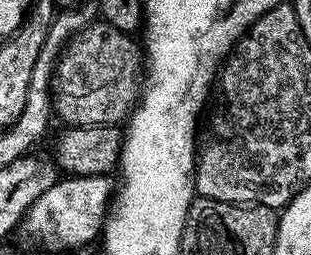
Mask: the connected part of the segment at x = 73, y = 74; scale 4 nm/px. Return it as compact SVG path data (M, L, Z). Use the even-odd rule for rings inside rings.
M91 20L85 28L70 37L62 51L52 79L52 110L67 123L67 127L115 126L134 109L140 98L140 83L144 78L144 54L131 35L120 32L103 20Z

